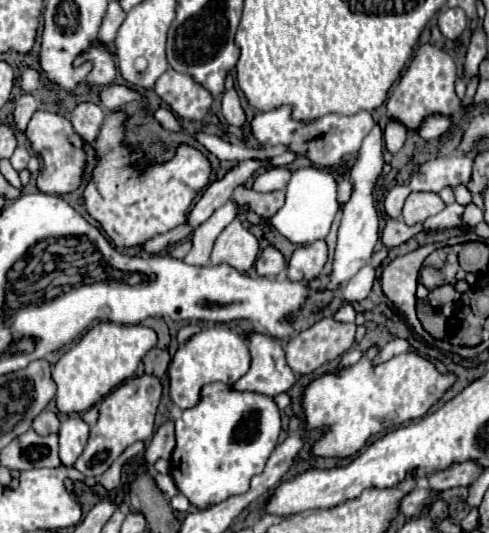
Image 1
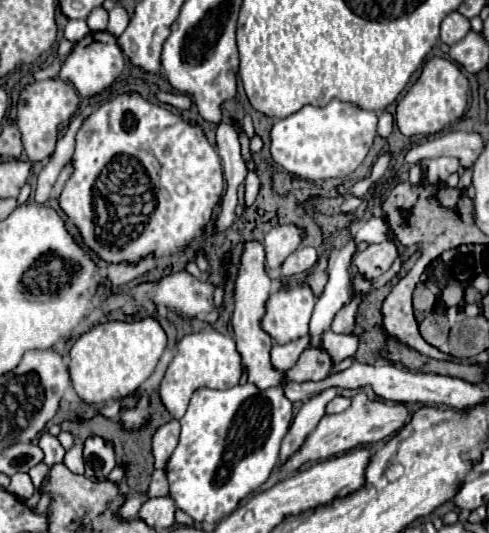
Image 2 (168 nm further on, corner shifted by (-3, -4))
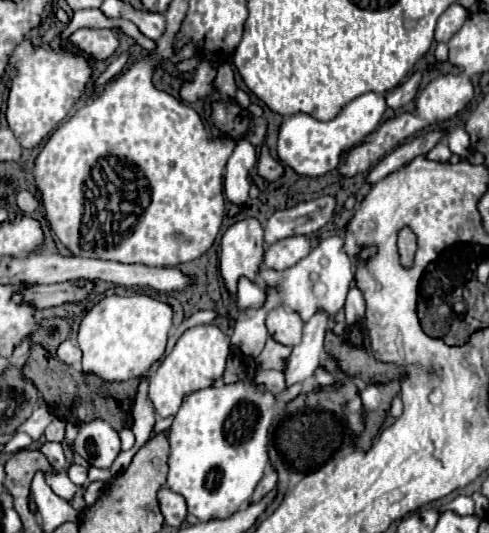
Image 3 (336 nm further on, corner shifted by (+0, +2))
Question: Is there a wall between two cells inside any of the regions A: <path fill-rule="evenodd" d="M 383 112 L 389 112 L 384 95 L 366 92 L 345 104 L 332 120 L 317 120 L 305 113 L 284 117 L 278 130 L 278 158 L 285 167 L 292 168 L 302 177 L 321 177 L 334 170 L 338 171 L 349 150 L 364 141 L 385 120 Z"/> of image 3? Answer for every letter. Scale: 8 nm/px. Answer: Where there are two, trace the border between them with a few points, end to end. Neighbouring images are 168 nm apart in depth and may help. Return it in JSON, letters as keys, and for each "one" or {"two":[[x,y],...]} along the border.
{"A":"one"}

